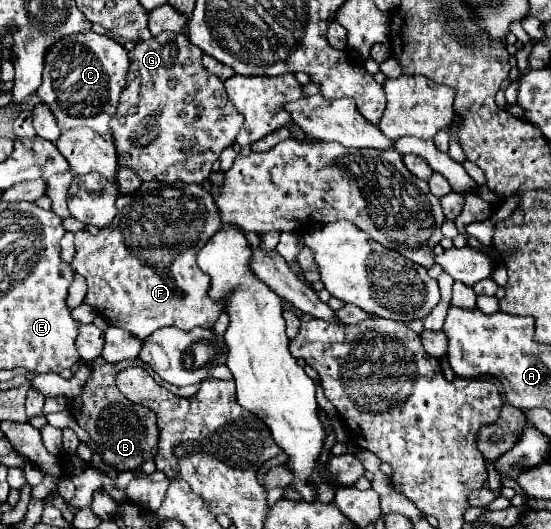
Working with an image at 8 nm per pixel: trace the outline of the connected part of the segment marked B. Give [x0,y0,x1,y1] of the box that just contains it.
[70,358,158,472]

